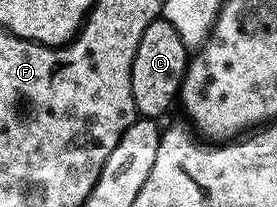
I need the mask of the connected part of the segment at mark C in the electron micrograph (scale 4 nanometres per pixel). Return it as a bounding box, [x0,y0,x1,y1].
[134,18,190,121]

